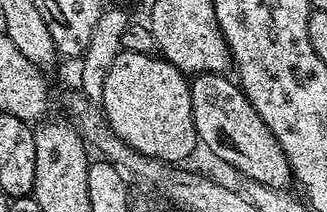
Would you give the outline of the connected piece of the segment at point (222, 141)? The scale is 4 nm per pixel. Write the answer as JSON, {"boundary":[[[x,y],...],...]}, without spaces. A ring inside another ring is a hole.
{"boundary":[[[228,74],[194,75],[189,84],[189,92],[191,113],[202,148],[206,147],[219,162],[234,167],[241,175],[246,175],[249,183],[284,189],[290,186],[289,162],[281,146],[275,141],[267,125],[263,125],[263,119],[259,117],[259,113],[255,113],[251,101],[247,101],[240,86]]]}

